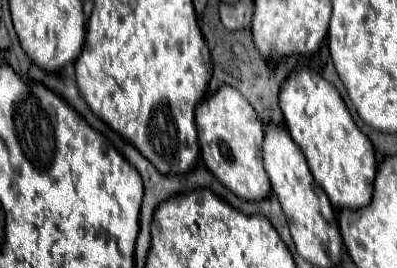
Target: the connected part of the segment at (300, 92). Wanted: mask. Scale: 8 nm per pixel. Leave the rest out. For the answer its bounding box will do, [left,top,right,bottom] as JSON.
[279,68,377,210]

